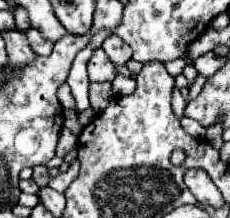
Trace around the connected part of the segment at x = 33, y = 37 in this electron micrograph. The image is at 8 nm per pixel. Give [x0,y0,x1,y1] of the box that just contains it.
[21,27,54,56]

